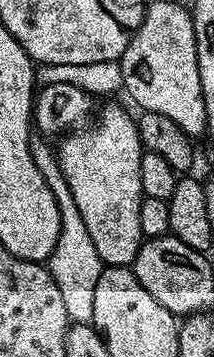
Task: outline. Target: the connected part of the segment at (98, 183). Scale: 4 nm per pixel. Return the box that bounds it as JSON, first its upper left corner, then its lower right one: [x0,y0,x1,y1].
[56,106,143,267]

